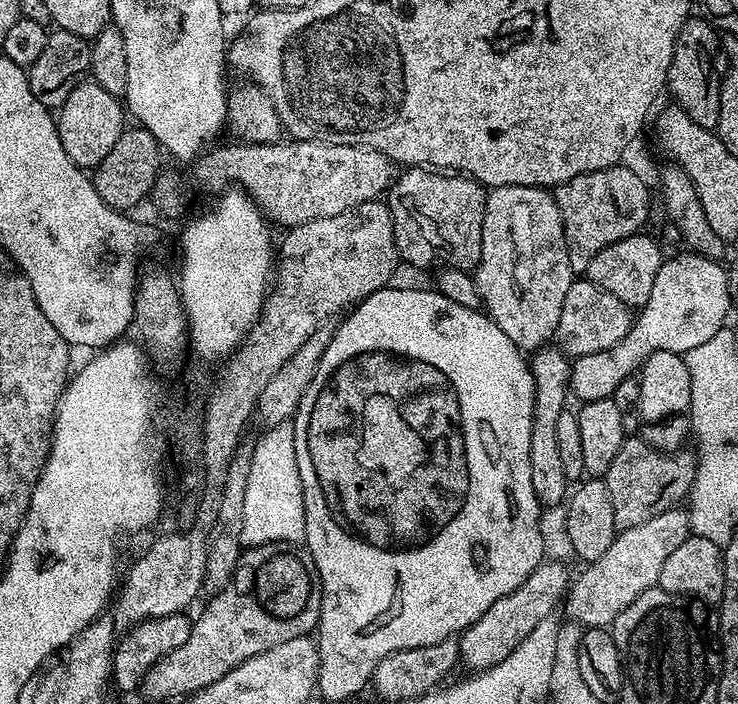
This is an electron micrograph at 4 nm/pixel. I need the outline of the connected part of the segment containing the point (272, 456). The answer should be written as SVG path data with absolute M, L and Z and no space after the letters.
M291 423L273 424L260 441L255 441L252 450L252 477L248 483L248 502L244 506L245 545L279 544L300 542L304 538L304 499L302 498L302 478L298 478L298 462L294 454L294 434Z

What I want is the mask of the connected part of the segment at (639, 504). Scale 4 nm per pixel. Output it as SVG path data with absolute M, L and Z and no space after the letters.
M625 439L622 450L618 450L614 462L610 462L610 470L602 478L610 490L617 529L639 526L649 518L654 518L654 514L677 507L692 491L695 473L695 451L659 452L642 439Z

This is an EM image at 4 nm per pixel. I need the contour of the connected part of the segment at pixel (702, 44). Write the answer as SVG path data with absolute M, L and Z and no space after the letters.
M690 18L678 34L674 42L674 54L670 58L667 91L677 105L683 108L692 121L703 128L715 129L720 117L720 85L721 73L716 73L716 52L721 51L722 40L717 29L707 19Z

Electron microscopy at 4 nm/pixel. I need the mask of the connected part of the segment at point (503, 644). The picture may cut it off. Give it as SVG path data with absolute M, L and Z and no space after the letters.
M545 559L533 570L530 578L518 586L518 590L506 594L506 598L498 598L498 602L494 602L494 606L490 606L490 610L478 618L478 622L459 633L459 663L465 664L469 668L467 671L475 674L502 662L502 658L513 652L518 642L522 642L522 638L526 638L530 630L538 626L538 622L549 619L552 611L561 607L570 587L570 575L564 568L567 567L561 561Z

